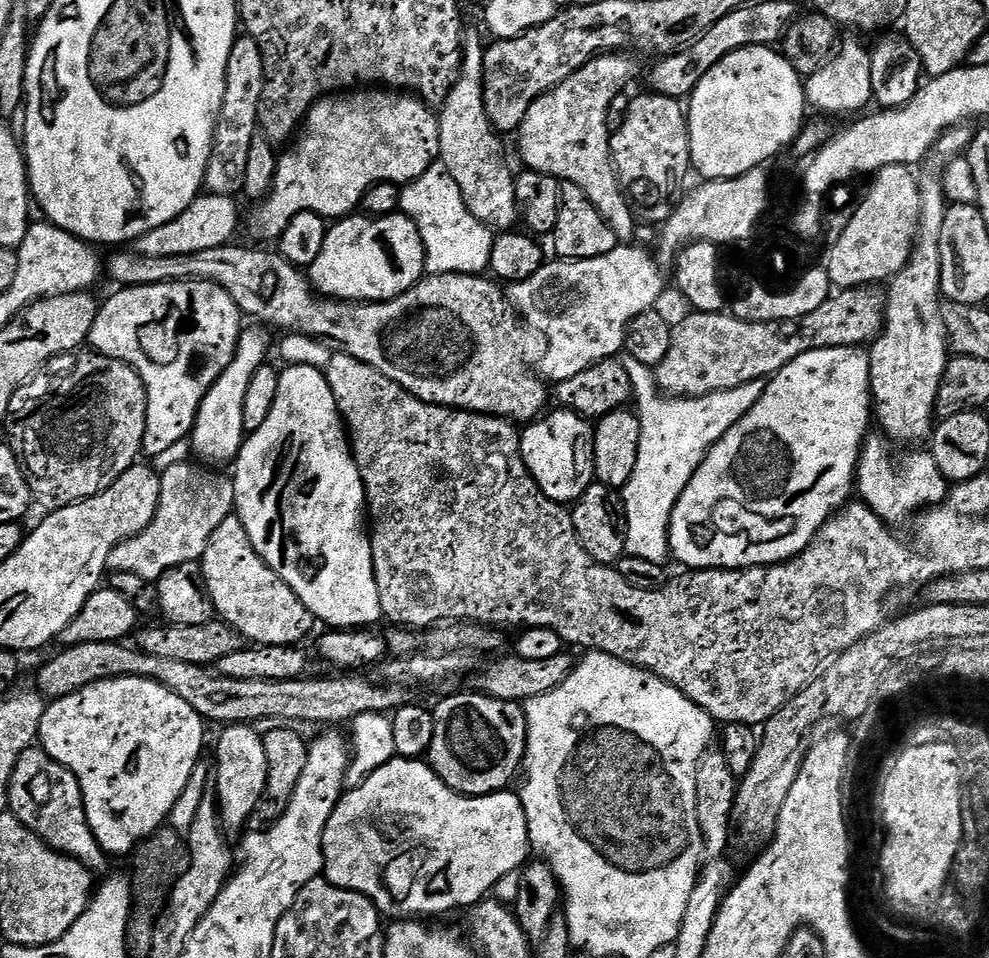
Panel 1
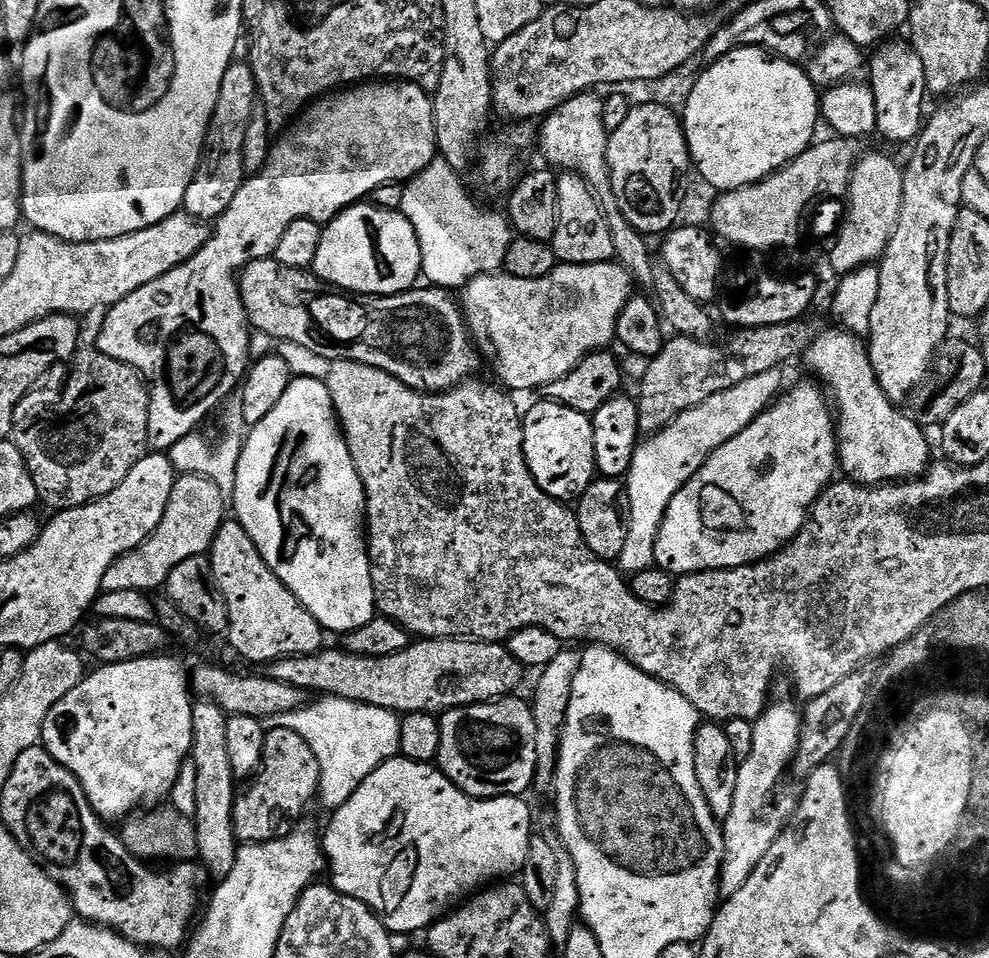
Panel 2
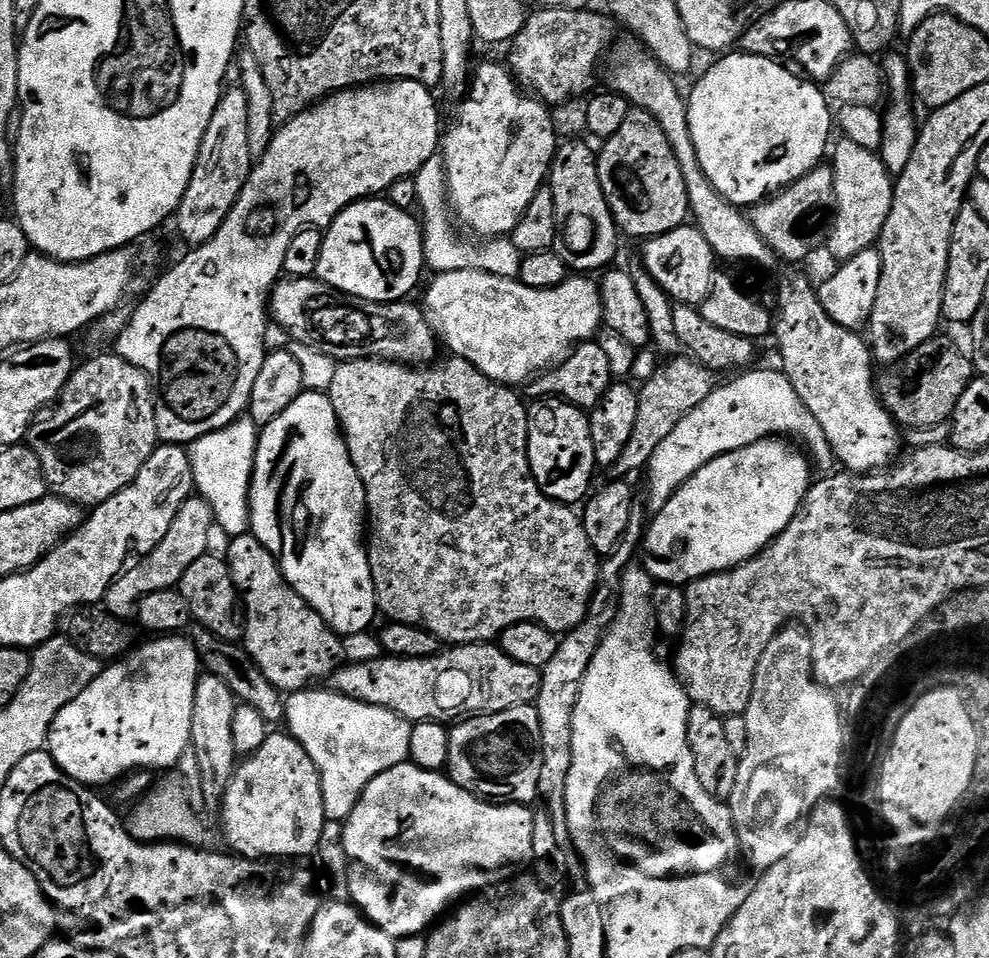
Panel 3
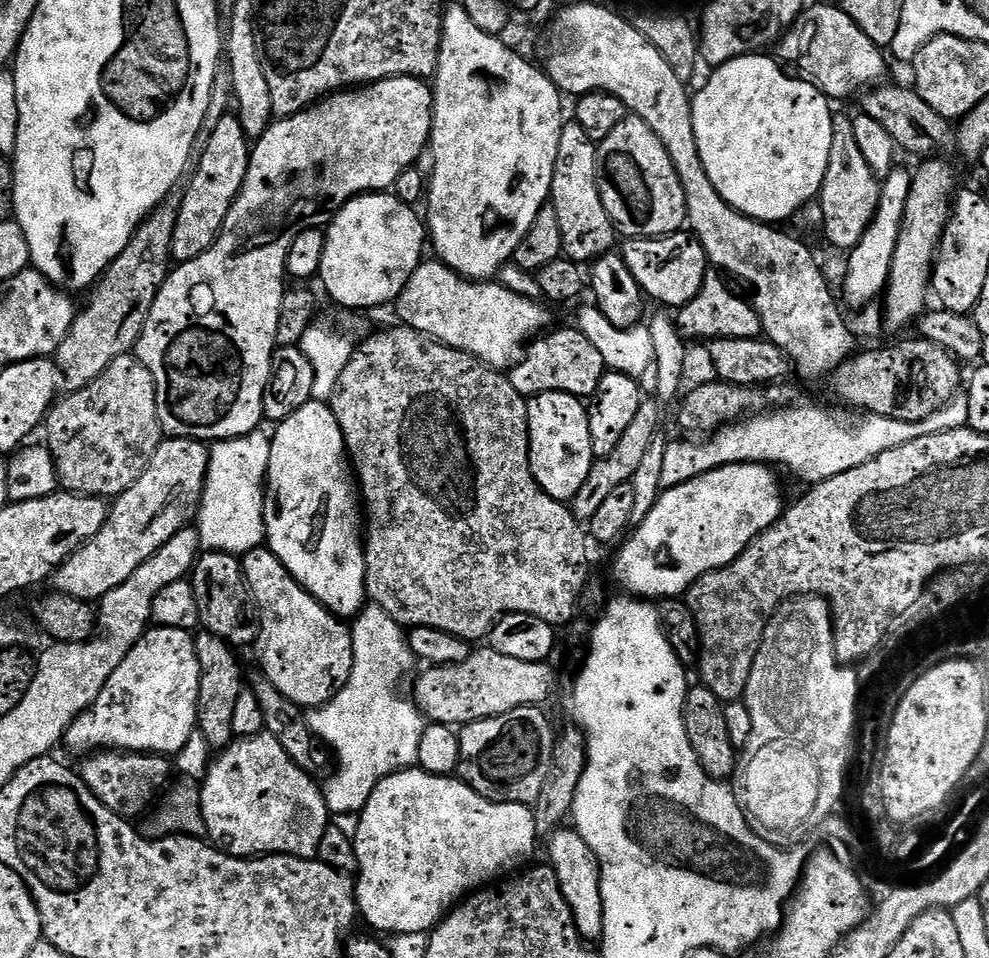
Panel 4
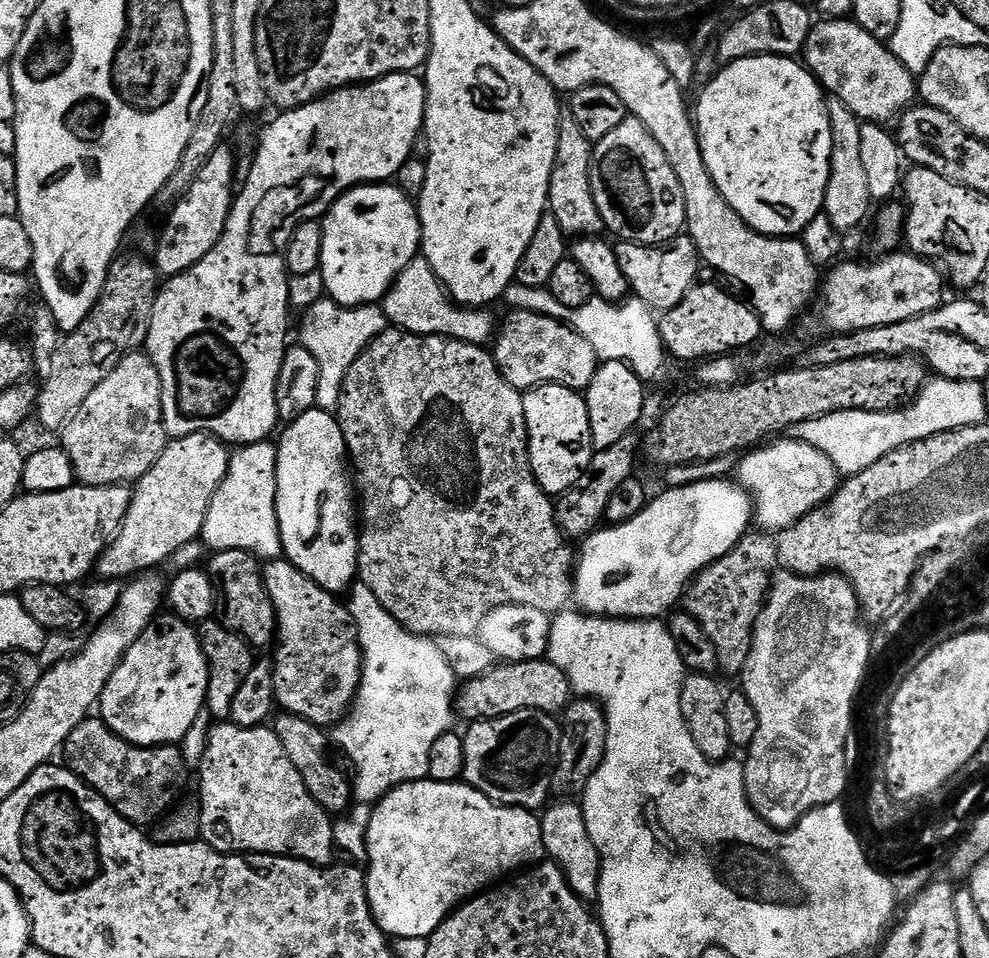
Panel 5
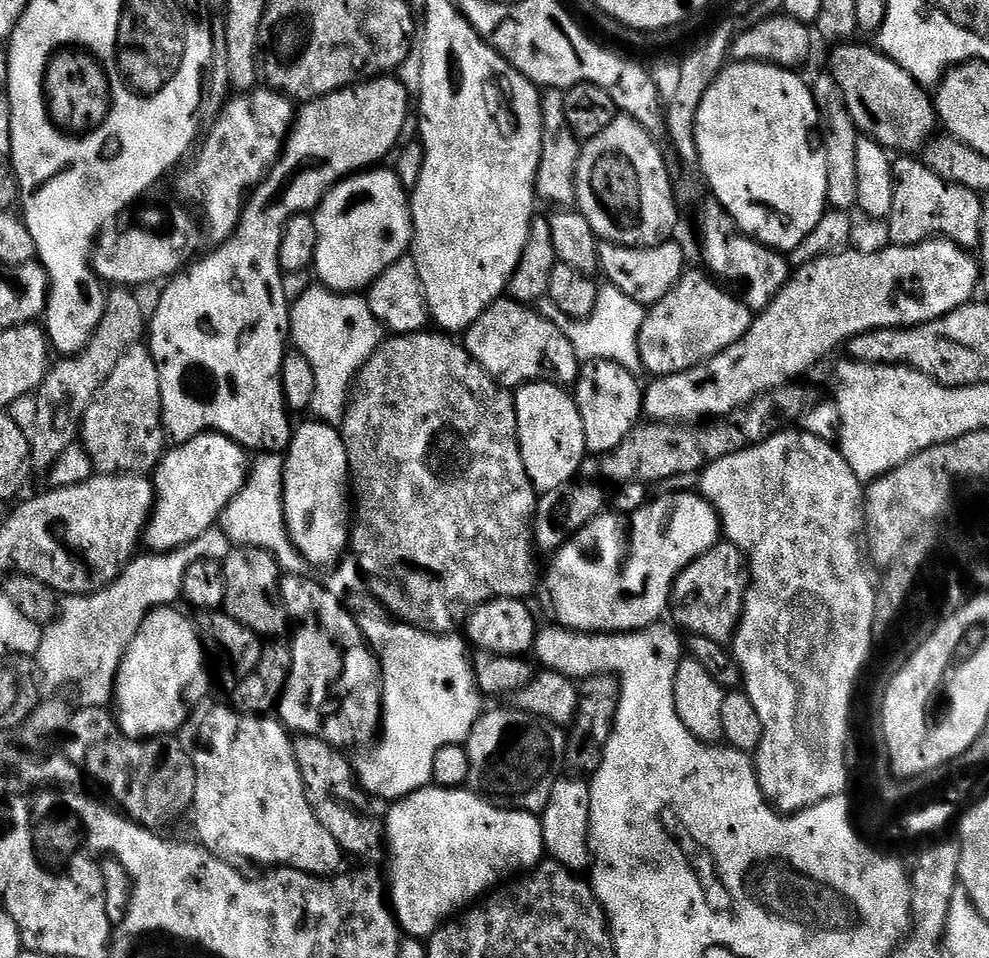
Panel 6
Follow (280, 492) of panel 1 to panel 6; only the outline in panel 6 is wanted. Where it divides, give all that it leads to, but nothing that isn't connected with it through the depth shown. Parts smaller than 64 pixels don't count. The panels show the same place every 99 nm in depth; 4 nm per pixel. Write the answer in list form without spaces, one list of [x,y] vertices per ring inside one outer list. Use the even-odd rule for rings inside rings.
[[[323,422],[304,424],[295,429],[286,449],[284,472],[284,514],[292,544],[309,565],[336,566],[350,548],[350,469],[343,435]]]

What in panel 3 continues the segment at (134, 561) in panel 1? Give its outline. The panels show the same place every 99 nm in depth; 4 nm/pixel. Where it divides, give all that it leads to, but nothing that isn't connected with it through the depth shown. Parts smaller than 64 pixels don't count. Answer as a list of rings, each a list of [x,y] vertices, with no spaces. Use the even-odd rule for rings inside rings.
[[[199,494],[189,496],[188,501],[178,510],[170,530],[166,530],[166,538],[154,546],[154,550],[143,553],[136,565],[125,567],[117,576],[116,581],[108,588],[106,607],[113,616],[128,618],[135,613],[136,606],[141,596],[154,594],[158,590],[176,588],[182,574],[190,570],[190,562],[198,562],[198,558],[209,555],[208,543],[212,540],[214,519],[211,506]],[[133,567],[133,568],[132,568]]]

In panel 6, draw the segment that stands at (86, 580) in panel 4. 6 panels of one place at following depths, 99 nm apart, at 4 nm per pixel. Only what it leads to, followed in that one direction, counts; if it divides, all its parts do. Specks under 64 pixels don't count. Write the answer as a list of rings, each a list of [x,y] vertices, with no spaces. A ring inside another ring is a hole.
[[[206,432],[193,440],[186,440],[175,445],[176,449],[165,451],[163,458],[154,469],[156,486],[156,505],[142,537],[145,545],[149,544],[153,553],[172,552],[185,544],[194,542],[200,535],[206,534],[219,521],[220,516],[230,506],[231,500],[243,489],[248,481],[250,456],[246,449],[229,436],[221,432]]]

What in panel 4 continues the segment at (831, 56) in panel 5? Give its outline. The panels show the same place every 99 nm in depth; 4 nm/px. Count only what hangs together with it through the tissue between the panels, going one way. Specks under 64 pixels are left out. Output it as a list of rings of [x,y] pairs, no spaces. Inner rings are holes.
[[[832,4],[805,7],[792,27],[780,37],[779,48],[781,61],[804,64],[808,71],[805,72],[807,79],[833,101],[844,100],[852,95],[855,97],[861,90],[879,85],[885,79],[885,53],[877,44],[870,42],[870,38],[862,34],[862,30],[848,17],[843,7],[837,5],[836,8]]]

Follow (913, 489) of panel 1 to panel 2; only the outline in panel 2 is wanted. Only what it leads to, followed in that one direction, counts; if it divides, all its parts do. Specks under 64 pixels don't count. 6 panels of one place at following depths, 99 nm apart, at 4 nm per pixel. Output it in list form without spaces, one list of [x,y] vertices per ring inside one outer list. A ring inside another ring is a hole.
[[[833,326],[821,336],[812,336],[802,361],[822,382],[834,409],[838,468],[854,484],[891,484],[924,475],[933,463],[932,448],[923,427],[907,411],[899,412],[884,393],[868,357],[868,345],[859,335]]]

